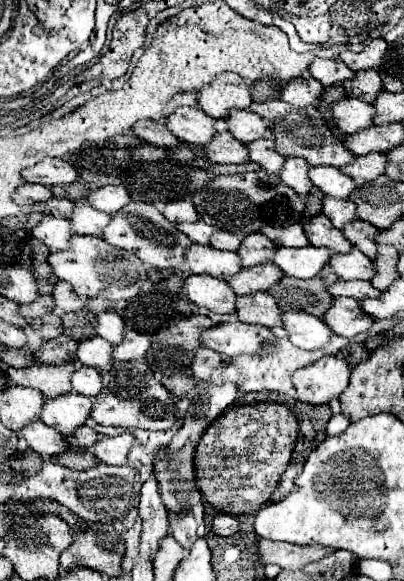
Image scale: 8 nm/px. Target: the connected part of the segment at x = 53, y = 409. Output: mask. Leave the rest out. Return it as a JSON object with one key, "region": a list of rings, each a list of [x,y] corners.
{"region":[[[67,392],[63,396],[47,398],[39,412],[39,420],[55,428],[59,434],[69,436],[75,428],[83,426],[91,406],[93,406],[91,398],[81,396],[77,392]]]}

